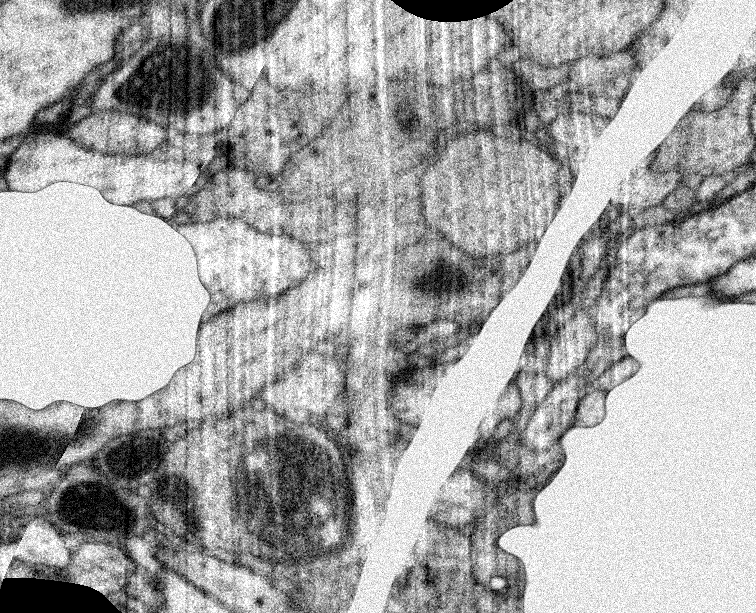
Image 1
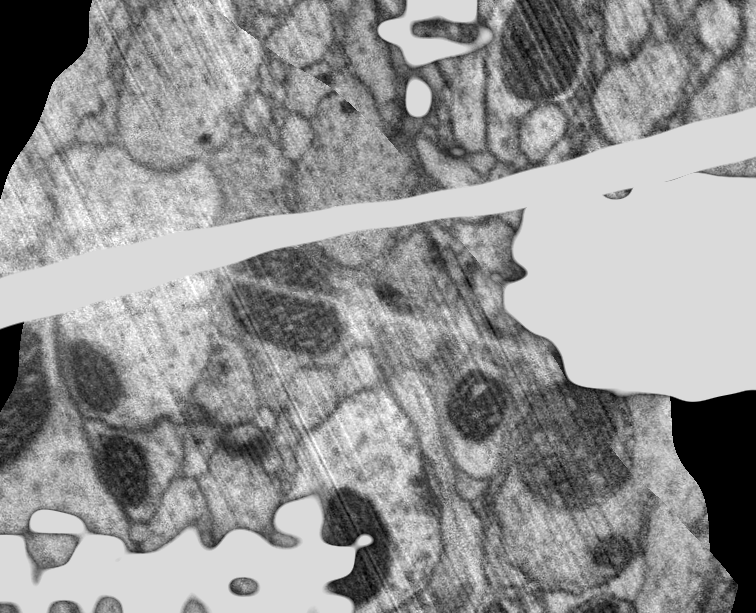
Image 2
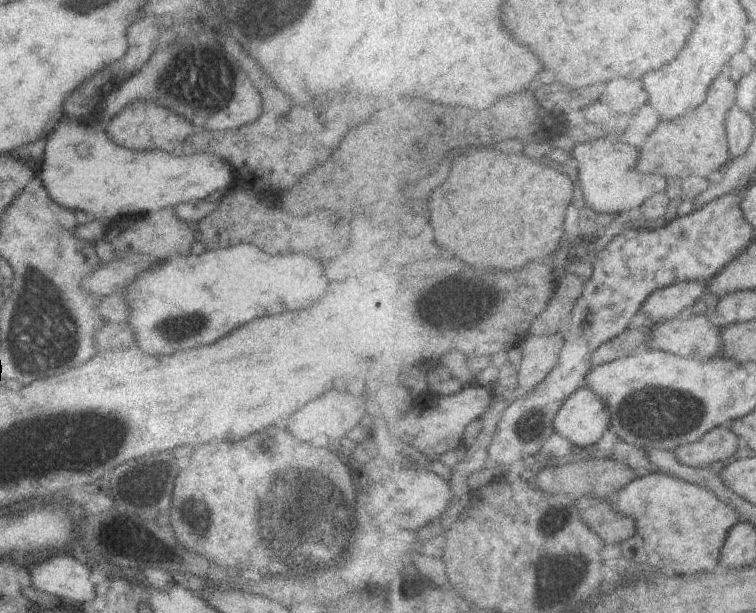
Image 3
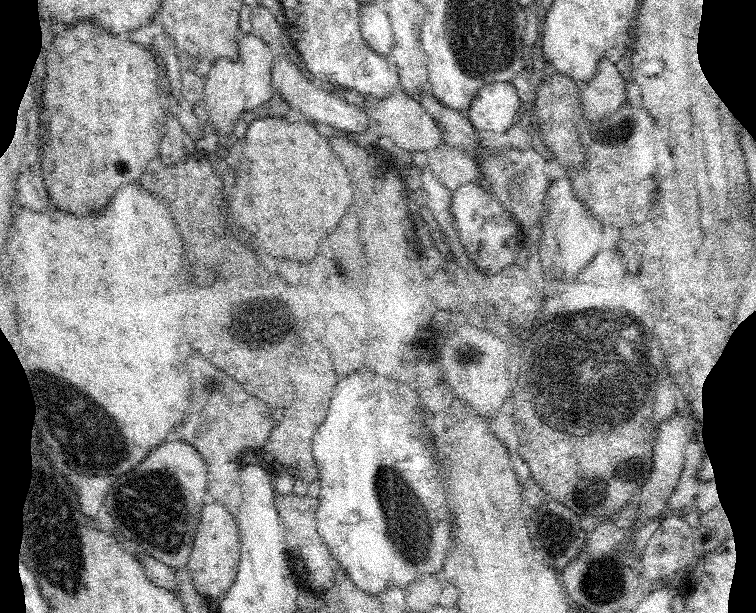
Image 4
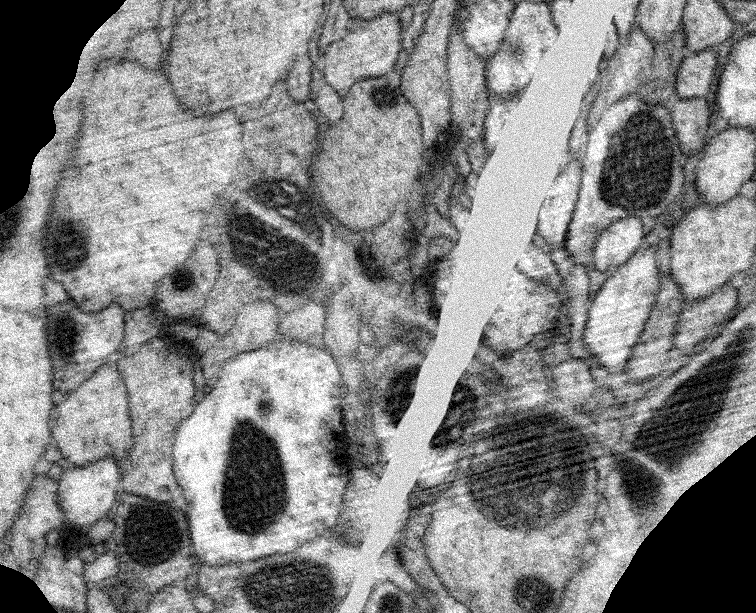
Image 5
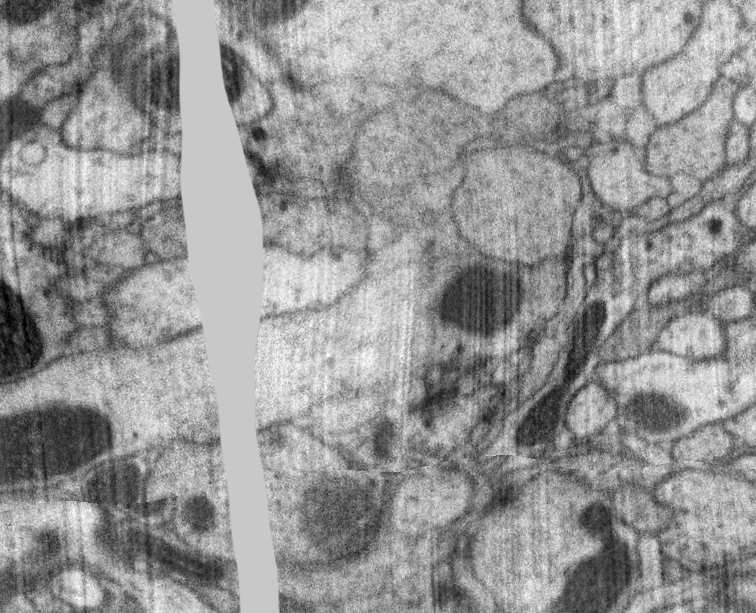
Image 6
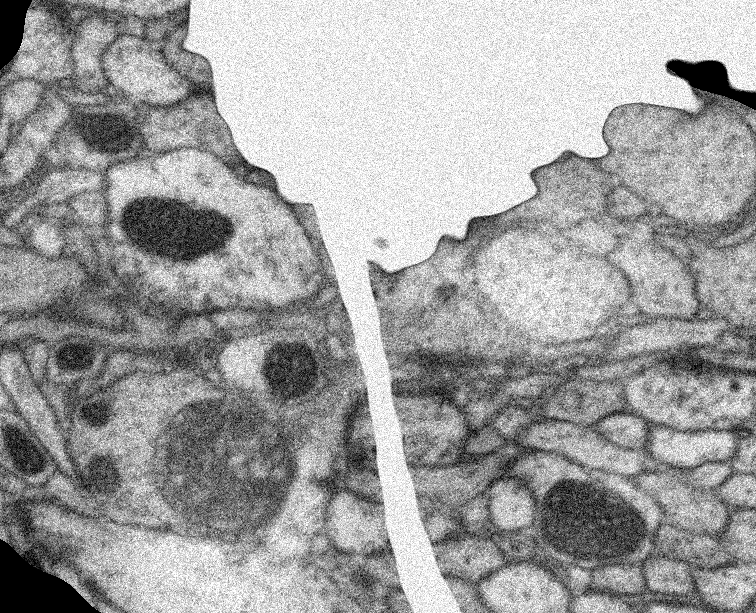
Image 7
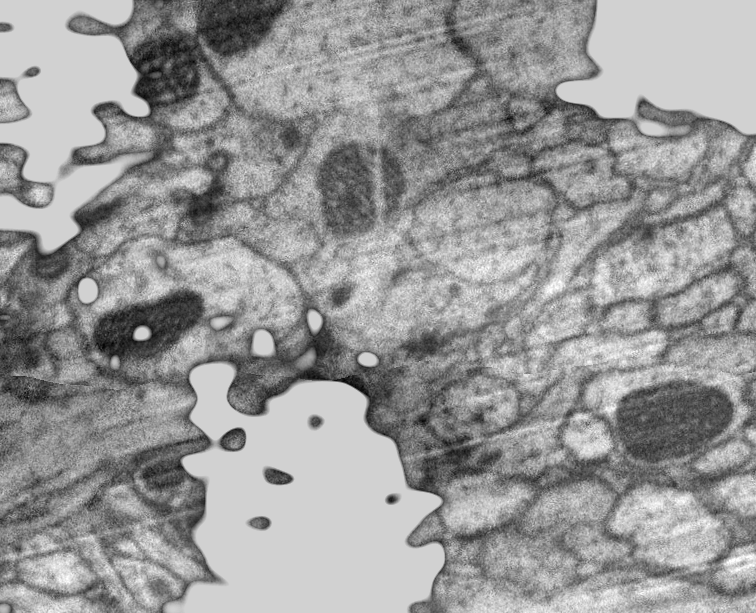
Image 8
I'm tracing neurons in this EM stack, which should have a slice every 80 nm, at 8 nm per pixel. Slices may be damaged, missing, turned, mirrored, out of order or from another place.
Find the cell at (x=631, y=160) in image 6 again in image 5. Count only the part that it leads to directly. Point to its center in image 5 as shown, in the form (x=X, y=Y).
(x=376, y=49)

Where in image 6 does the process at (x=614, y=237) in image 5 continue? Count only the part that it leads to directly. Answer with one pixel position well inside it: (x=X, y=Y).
(x=591, y=412)

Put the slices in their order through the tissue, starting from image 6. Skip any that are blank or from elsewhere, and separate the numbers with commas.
6, 3, 1, 4, 8, 7, 2, 5

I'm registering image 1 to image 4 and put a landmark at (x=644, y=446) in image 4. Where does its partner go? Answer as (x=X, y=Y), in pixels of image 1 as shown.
(x=220, y=546)

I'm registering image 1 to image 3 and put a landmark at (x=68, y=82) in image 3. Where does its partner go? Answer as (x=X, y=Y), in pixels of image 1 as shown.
(x=46, y=84)

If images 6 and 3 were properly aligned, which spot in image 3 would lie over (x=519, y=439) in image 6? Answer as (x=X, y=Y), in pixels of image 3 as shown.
(x=513, y=441)

